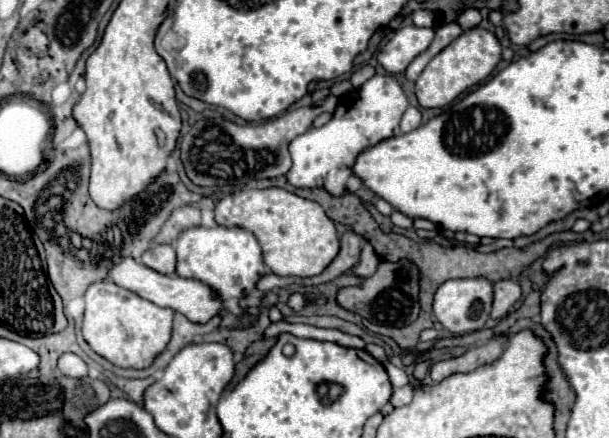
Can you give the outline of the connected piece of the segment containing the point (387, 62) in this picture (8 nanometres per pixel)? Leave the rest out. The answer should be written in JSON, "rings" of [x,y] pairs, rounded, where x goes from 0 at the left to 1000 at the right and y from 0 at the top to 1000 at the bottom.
{"rings":[[[681,57],[662,62],[622,116],[619,139],[635,167],[662,167],[668,148],[704,107],[711,84],[714,84],[711,66],[691,66]]]}

